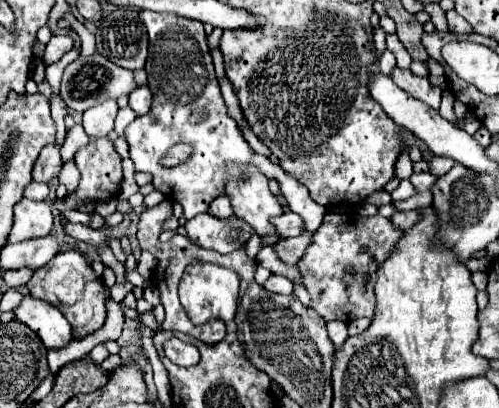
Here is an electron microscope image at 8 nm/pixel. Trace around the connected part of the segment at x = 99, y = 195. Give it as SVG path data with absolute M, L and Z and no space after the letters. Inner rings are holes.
M91 139L85 147L77 149L75 153L75 165L81 171L81 183L73 195L67 195L63 201L67 207L75 209L77 203L81 201L105 201L111 199L119 193L119 185L123 179L123 169L121 169L121 157L115 151L113 143L109 139Z

